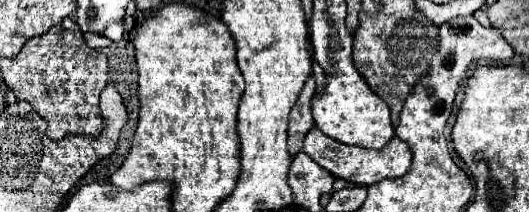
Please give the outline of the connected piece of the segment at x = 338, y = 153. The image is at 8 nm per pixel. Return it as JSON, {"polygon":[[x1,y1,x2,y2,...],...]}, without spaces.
{"polygon":[[313,127,303,141,303,151,323,169,327,169,333,177,353,181,357,185,373,185,383,179,395,179,403,177,411,169,411,151,405,141,399,137,393,137,381,151,377,149,363,149,363,147,347,147,345,143,339,143,327,135,321,133,319,127]]}

